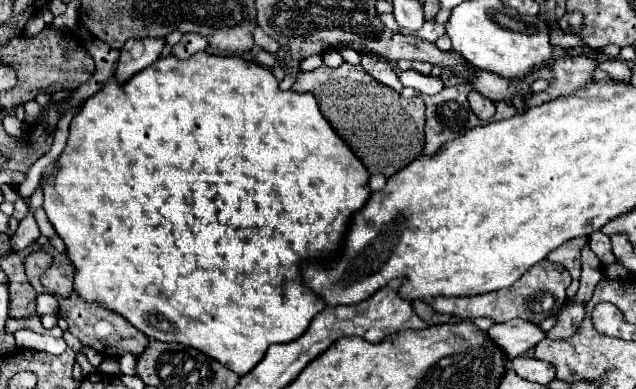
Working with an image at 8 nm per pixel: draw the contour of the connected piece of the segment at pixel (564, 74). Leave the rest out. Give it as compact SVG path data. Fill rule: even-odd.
M566 55L560 59L554 59L552 71L554 71L554 81L550 87L542 93L536 93L532 99L526 99L526 105L540 105L544 101L552 101L560 95L570 95L574 91L580 91L586 87L586 83L592 81L592 71L596 69L596 59L588 55Z

